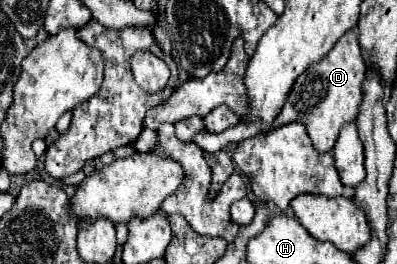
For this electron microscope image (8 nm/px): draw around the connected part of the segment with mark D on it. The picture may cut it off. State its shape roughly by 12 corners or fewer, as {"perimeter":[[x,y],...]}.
{"perimeter":[[357,33],[293,83],[269,131],[303,123],[319,153],[357,121],[365,59]]}

